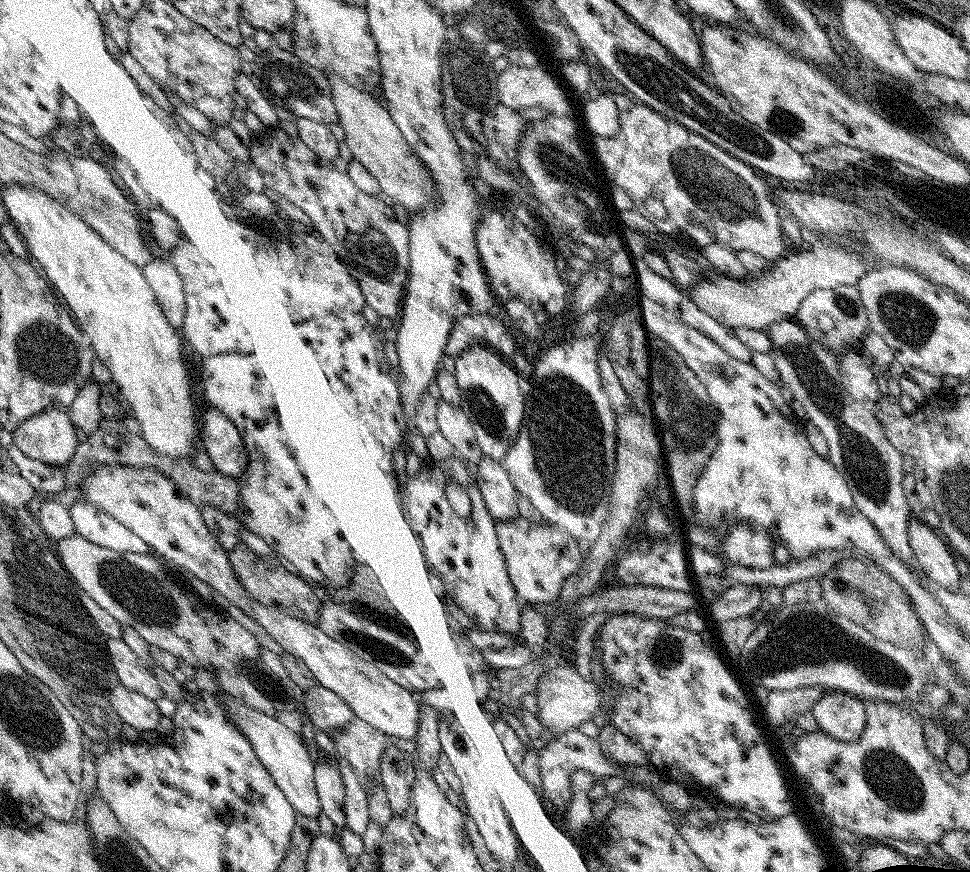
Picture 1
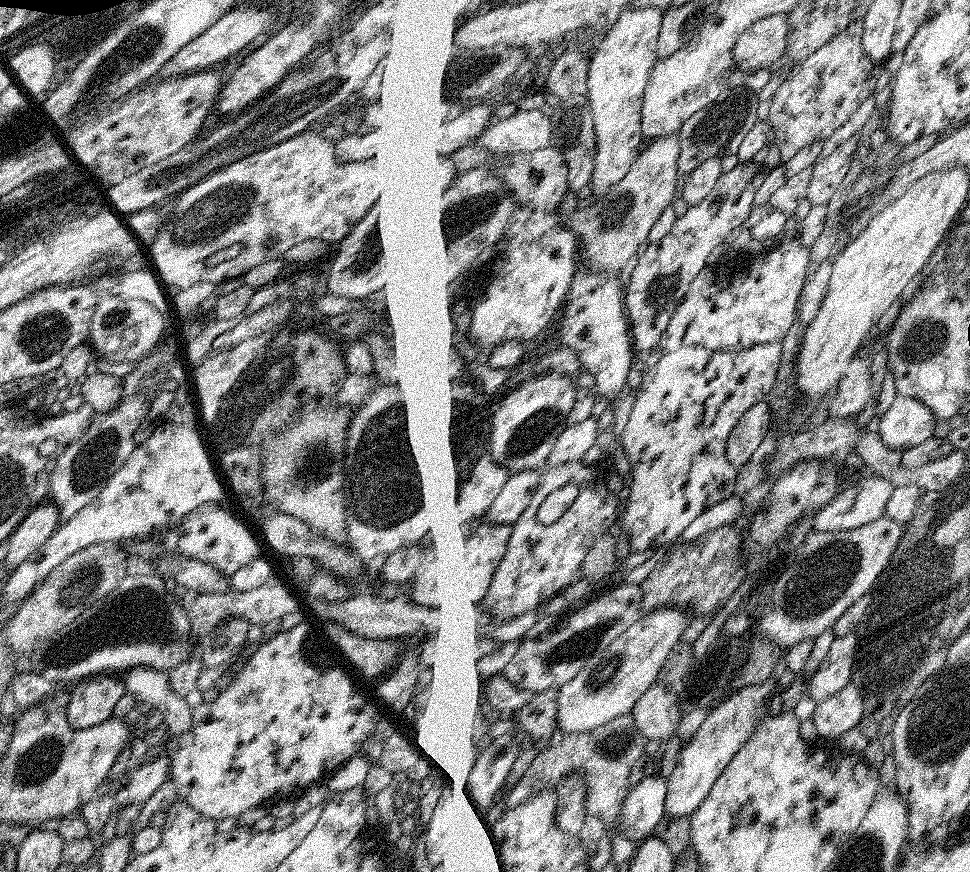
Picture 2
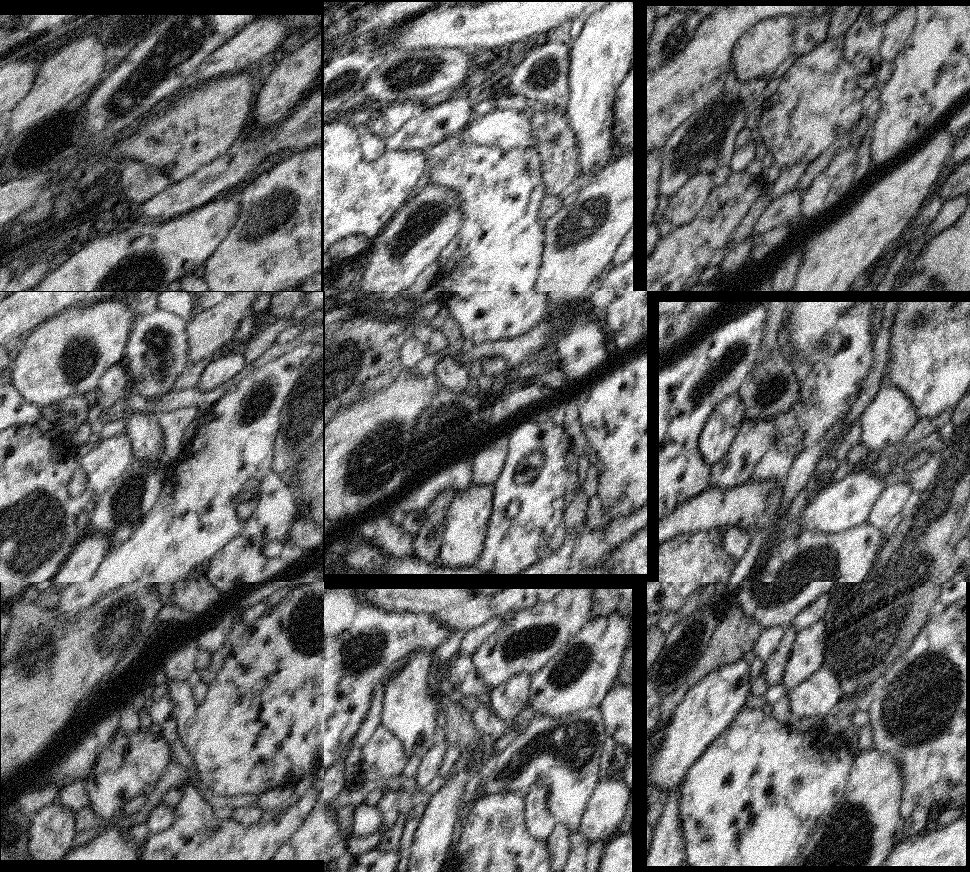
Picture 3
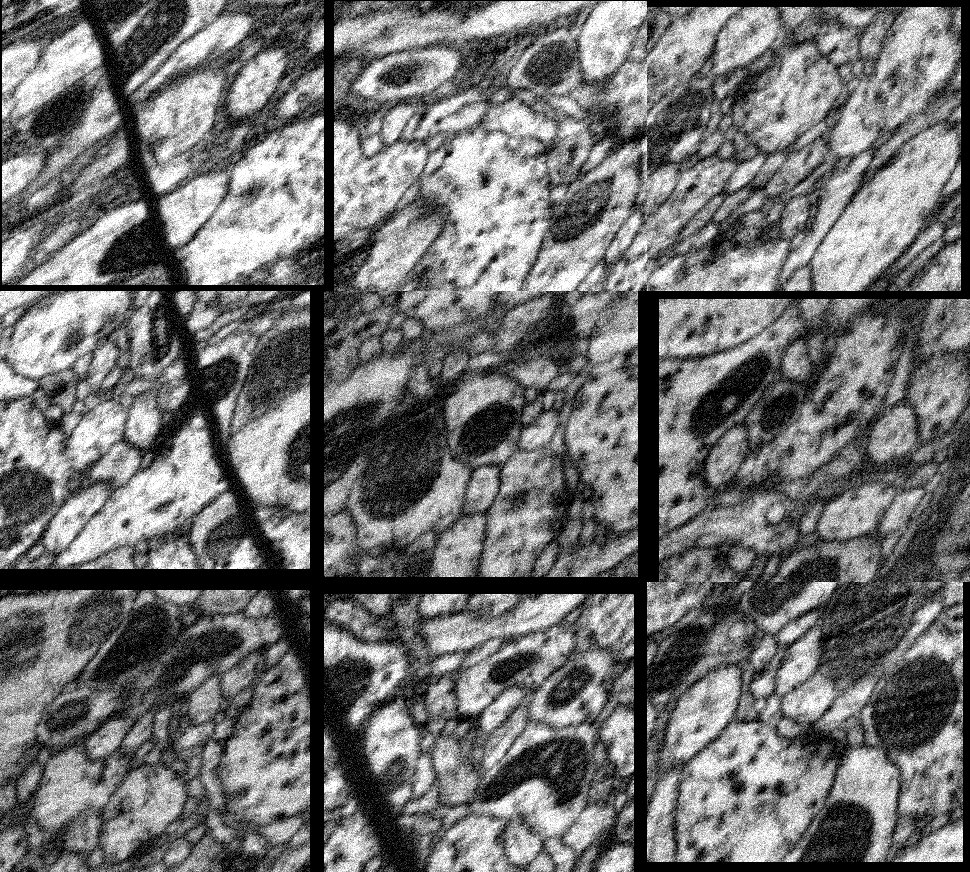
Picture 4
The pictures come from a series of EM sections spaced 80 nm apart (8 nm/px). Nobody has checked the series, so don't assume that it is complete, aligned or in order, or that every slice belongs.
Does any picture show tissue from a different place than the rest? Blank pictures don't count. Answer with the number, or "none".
none

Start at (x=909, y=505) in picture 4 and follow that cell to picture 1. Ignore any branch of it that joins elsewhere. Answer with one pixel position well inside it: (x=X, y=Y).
(x=57, y=526)

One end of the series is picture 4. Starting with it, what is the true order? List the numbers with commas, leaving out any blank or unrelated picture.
4, 3, 2, 1

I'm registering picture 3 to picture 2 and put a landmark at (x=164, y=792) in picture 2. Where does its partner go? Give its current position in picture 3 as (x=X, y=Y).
(x=173, y=769)

